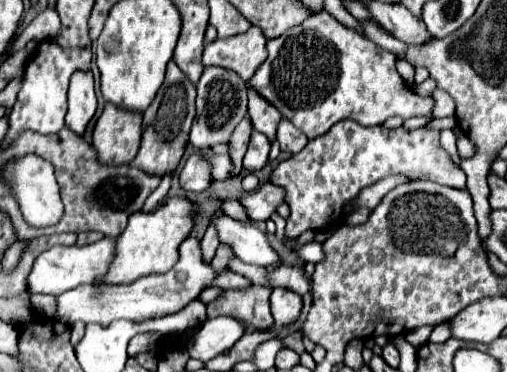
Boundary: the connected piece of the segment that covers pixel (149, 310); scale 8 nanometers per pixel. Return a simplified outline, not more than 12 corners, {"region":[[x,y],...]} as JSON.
{"region":[[189,236],[171,272],[83,284],[55,320],[109,326],[183,310],[223,272]]}

